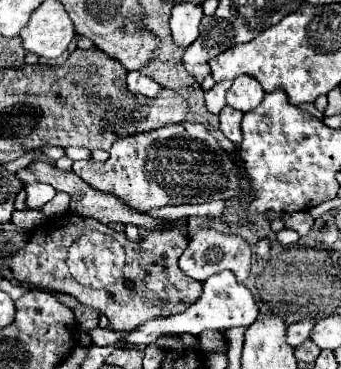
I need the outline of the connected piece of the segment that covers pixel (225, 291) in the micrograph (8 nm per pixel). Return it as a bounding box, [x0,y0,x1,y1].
[124,271,260,347]

